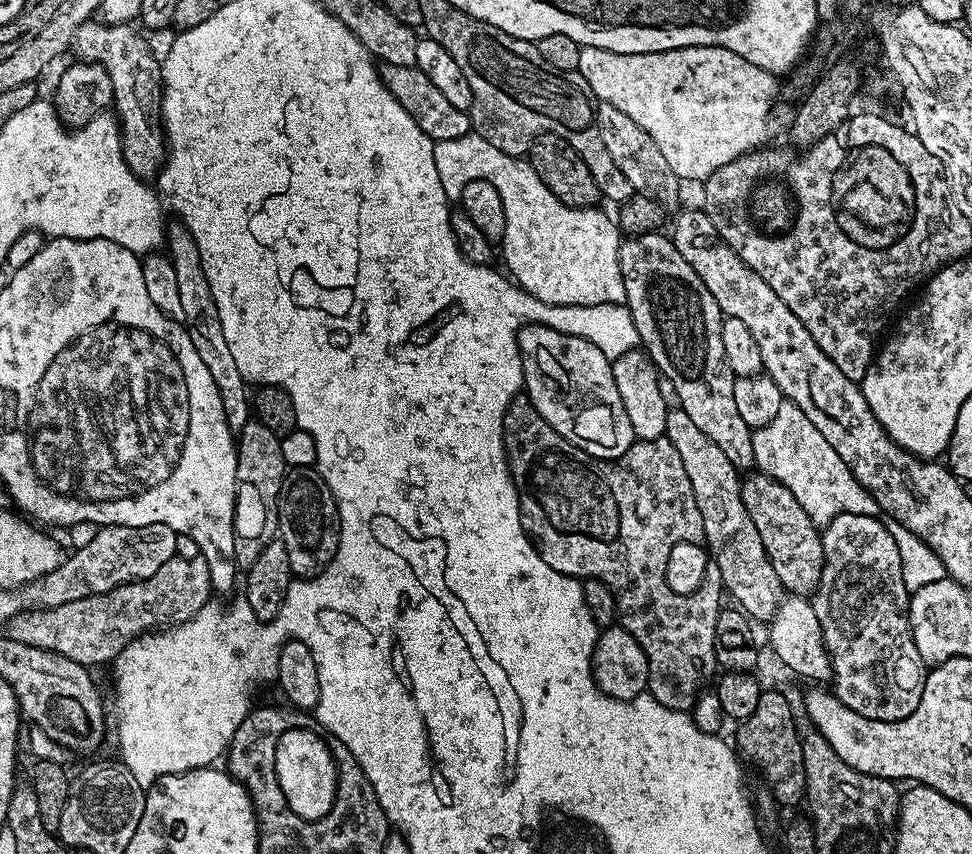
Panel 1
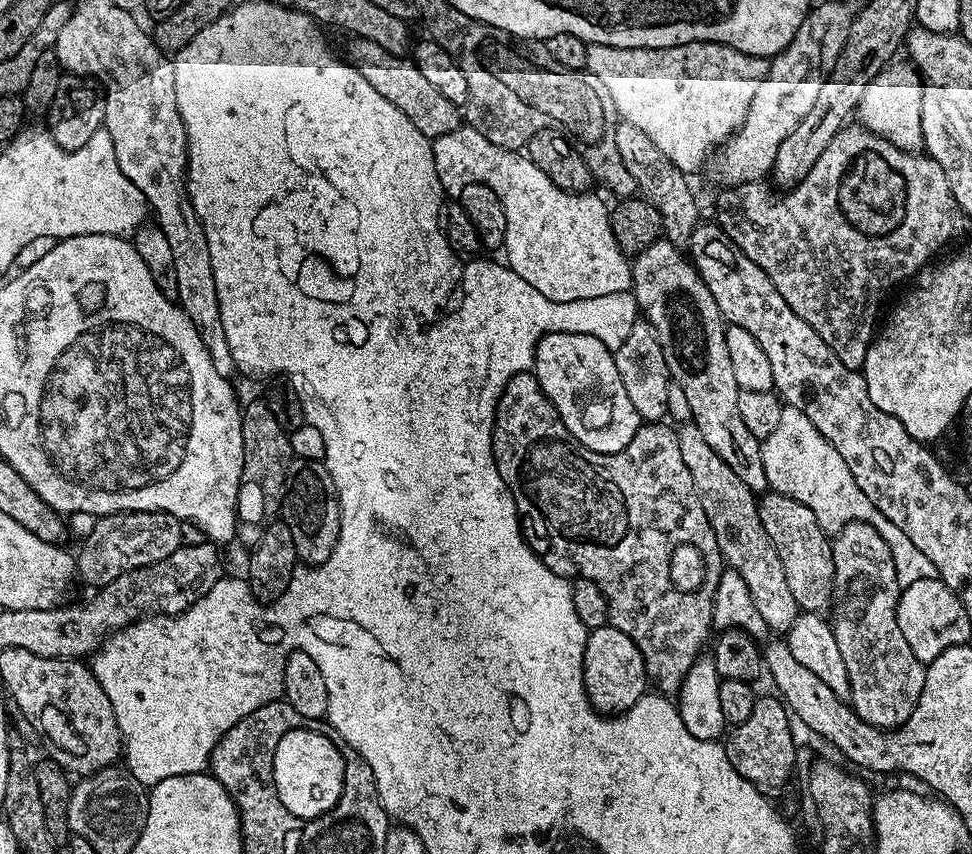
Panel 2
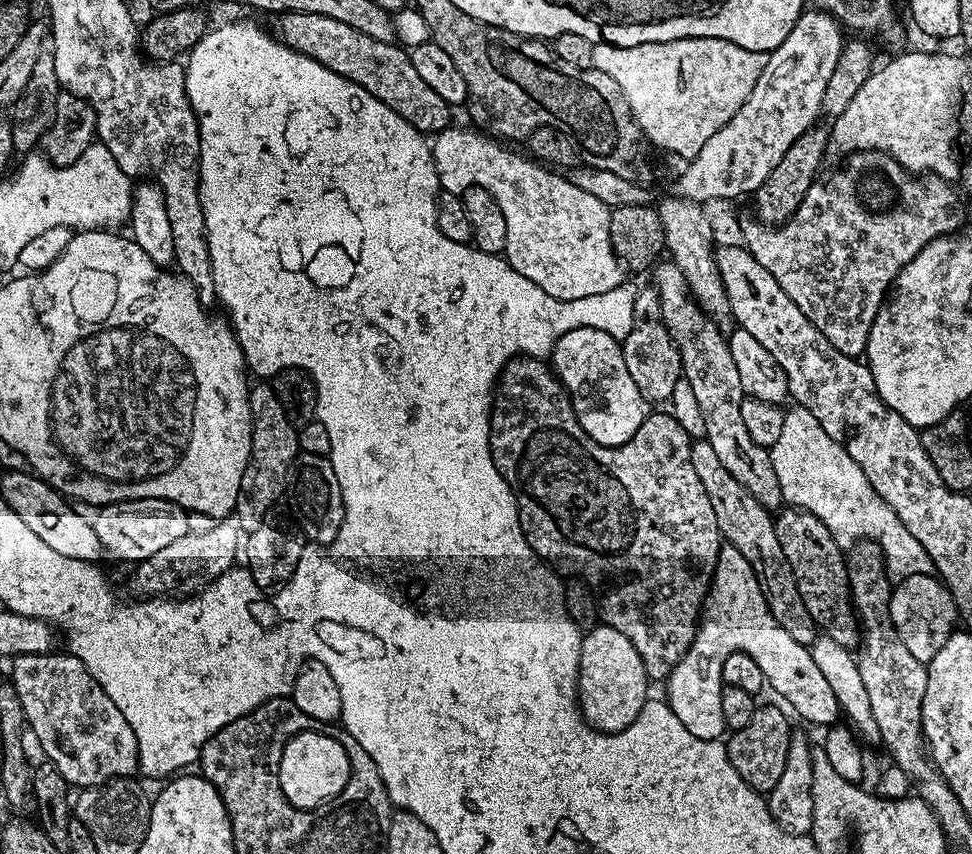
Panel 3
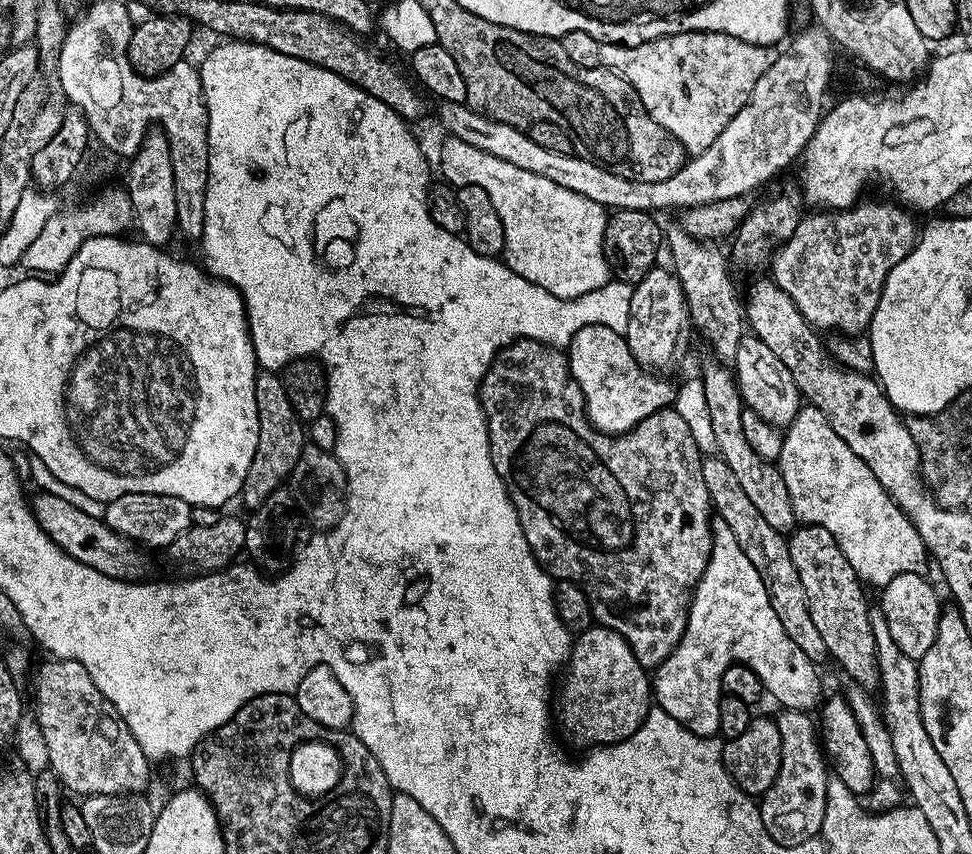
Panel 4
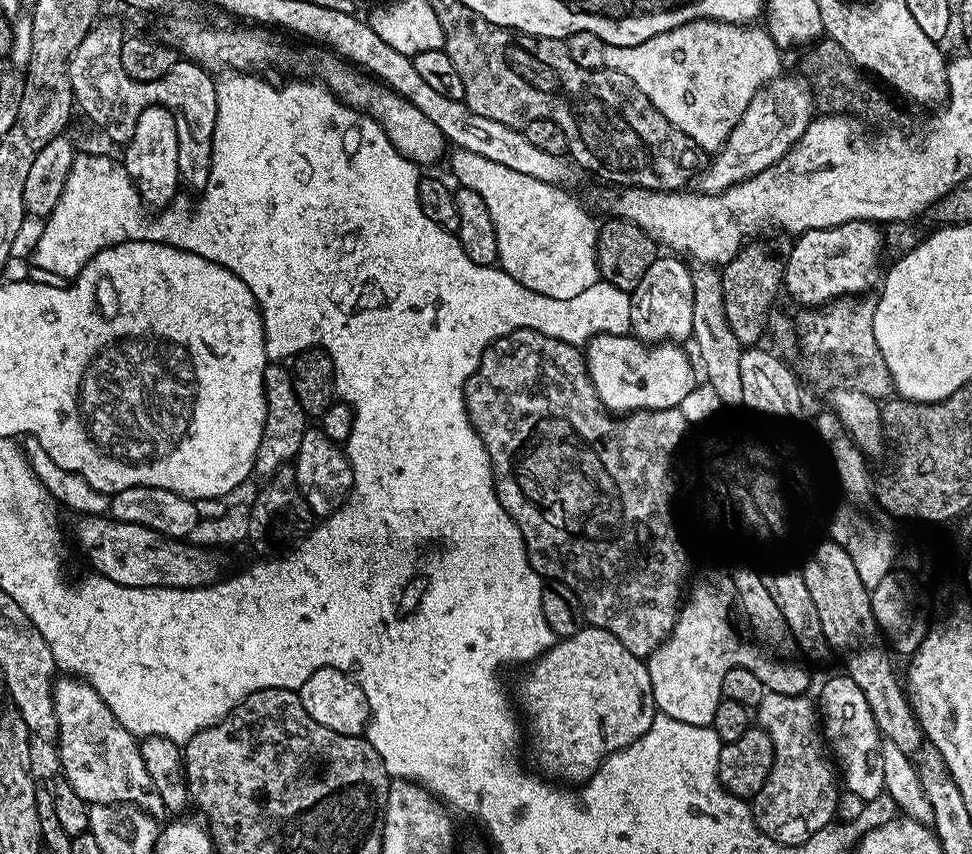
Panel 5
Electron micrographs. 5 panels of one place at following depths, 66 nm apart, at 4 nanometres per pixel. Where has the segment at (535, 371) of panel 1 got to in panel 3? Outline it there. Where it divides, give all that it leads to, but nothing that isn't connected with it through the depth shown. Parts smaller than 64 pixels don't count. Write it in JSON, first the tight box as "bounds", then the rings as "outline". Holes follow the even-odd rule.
{"bounds":[550,328,650,448],"outline":[[[579,328],[570,330],[570,334],[562,334],[562,338],[556,340],[550,353],[550,367],[555,372],[565,392],[572,400],[572,409],[576,415],[576,421],[602,446],[617,448],[626,443],[642,426],[642,422],[650,415],[650,401],[647,400],[634,386],[634,378],[630,378],[630,370],[626,370],[626,358],[621,341],[606,334],[606,330],[594,330],[593,328]]]}

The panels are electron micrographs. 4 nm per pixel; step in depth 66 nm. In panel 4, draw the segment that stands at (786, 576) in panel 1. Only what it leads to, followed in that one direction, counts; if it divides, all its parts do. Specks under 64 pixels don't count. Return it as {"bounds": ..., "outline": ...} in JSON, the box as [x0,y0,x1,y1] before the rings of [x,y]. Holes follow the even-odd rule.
{"bounds":[787,524,880,693],"outline":[[[813,524],[797,527],[787,539],[790,560],[806,593],[807,609],[825,643],[829,657],[836,660],[865,692],[875,693],[880,687],[877,648],[874,642],[872,608],[865,599],[860,576],[842,554],[828,530]]]}

